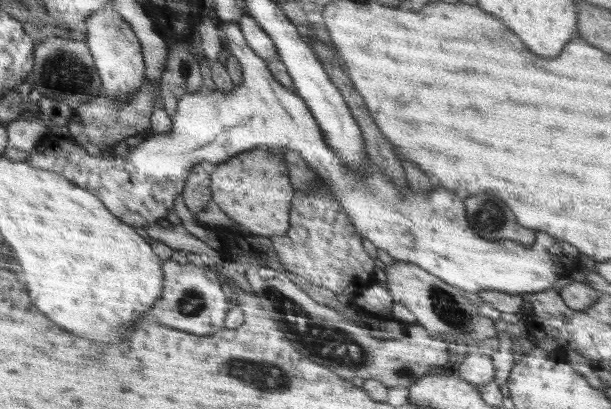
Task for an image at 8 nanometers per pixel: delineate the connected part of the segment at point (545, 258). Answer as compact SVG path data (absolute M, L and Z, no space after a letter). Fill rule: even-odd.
M225 23L221 28L223 45L229 54L238 60L242 68L243 82L229 92L222 92L218 88L211 92L203 86L201 90L192 92L179 99L172 118L172 127L167 134L155 134L147 137L136 148L130 149L125 157L103 152L100 157L93 157L87 153L85 147L72 139L56 139L53 136L44 139L35 149L29 151L25 162L43 170L50 170L65 178L72 178L77 186L85 186L85 190L93 188L93 194L105 202L109 210L117 218L124 218L125 222L135 228L145 228L149 225L163 222L167 212L174 210L176 196L181 195L181 188L188 182L188 176L193 166L203 161L214 164L224 163L239 153L255 148L274 150L274 148L290 148L298 151L304 161L316 170L326 182L327 191L340 202L354 226L376 248L387 251L397 261L412 262L422 266L431 274L448 282L451 286L465 292L477 294L481 290L500 290L508 294L531 294L543 292L555 286L559 278L581 271L581 253L571 244L536 231L537 238L532 245L509 242L509 240L483 240L477 236L465 218L463 202L449 190L437 188L437 192L426 192L427 198L417 196L408 188L398 188L385 176L385 173L373 163L369 157L366 164L360 164L358 170L350 170L339 158L332 147L324 141L323 130L320 129L316 117L309 110L305 100L293 90L277 82L264 58L257 56L246 43L238 23ZM547 244L553 244L553 254L547 252Z

